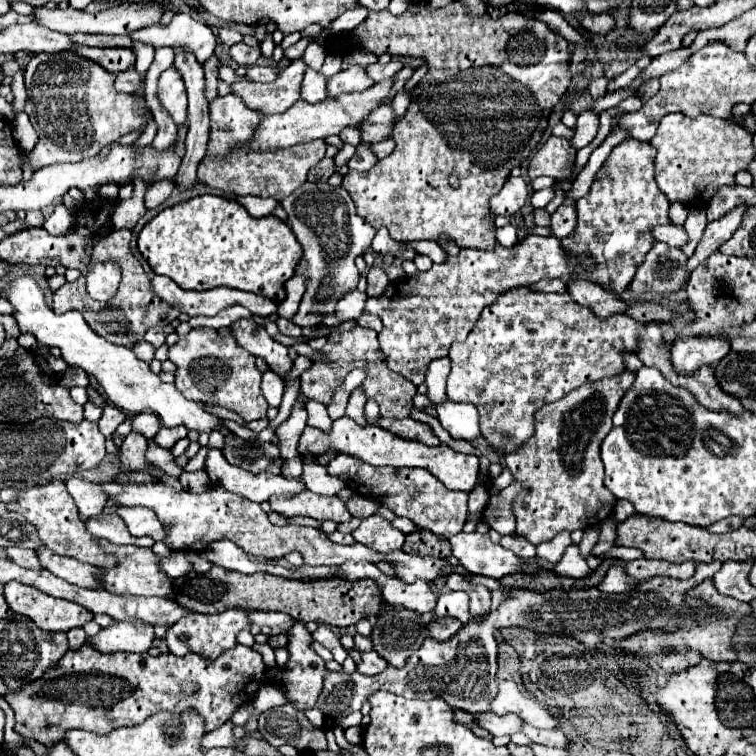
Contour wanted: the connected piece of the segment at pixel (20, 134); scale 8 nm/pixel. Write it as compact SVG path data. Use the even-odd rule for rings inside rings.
M21 113L19 117L15 117L13 127L15 127L15 139L17 139L19 147L25 153L29 153L31 149L35 149L35 145L37 145L37 133L35 133L35 129L29 123L29 117L25 113Z

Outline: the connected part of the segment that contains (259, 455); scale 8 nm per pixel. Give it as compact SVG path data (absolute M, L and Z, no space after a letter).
M231 433L225 435L225 445L221 453L231 465L251 473L261 473L269 471L269 467L273 465L273 457L279 457L279 447L273 443L245 441Z

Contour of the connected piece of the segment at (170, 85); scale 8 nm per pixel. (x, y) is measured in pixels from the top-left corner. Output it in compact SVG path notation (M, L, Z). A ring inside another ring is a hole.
M175 67L167 69L159 77L159 99L163 107L171 113L177 125L183 125L187 121L187 93L184 82L181 81Z

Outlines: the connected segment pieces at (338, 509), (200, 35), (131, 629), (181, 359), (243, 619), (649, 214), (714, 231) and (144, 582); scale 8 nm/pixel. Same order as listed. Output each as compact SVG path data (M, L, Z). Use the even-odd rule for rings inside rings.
M301 491L293 497L269 497L269 505L273 511L283 513L285 517L301 515L313 517L317 521L335 521L335 523L351 519L351 513L337 495L327 497L311 491Z
M187 13L173 17L169 27L153 25L129 33L133 41L143 41L157 47L185 47L195 53L197 61L203 65L215 51L215 35L203 21L193 19Z
M115 621L111 627L101 629L95 637L89 637L87 643L101 653L117 653L117 651L143 653L149 651L153 639L155 639L153 627L149 627L147 623Z
M193 329L181 337L177 345L169 347L169 361L175 363L175 385L191 401L205 405L219 405L235 411L247 423L263 419L267 413L267 401L261 395L261 371L255 367L255 357L245 351L231 333L219 335L215 329Z
M229 609L227 613L217 613L217 615L201 615L201 613L189 613L187 617L183 617L181 621L177 621L177 625L169 627L167 631L167 647L173 655L181 657L187 653L197 653L209 659L219 657L223 651L231 649L233 645L237 645L235 637L241 629L249 627L247 621L247 613L245 609Z
M623 141L597 171L589 193L575 201L577 227L569 237L561 239L561 245L565 245L569 253L589 253L597 261L597 269L593 269L593 273L579 269L571 273L571 279L589 277L589 281L597 281L597 285L605 285L605 289L613 289L613 293L621 293L629 287L637 265L645 259L651 245L655 245L651 229L671 223L669 199L655 183L655 155L657 151L647 141Z
M739 205L733 211L725 213L721 219L715 219L711 223L707 223L705 233L695 249L695 255L687 261L687 271L693 271L697 265L701 265L709 255L713 255L715 251L719 251L719 245L723 245L725 241L729 241L729 237L737 231L737 227L743 221L747 205Z
M107 539L99 541L105 551L117 555L117 567L103 569L103 585L109 593L117 595L155 595L155 597L169 597L173 593L173 581L165 575L165 571L159 569L159 557L151 549L141 549L133 545L113 545Z

